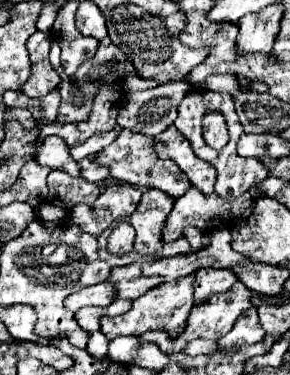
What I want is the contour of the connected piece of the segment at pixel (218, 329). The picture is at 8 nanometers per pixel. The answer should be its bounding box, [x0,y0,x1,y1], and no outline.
[141,280,253,356]

